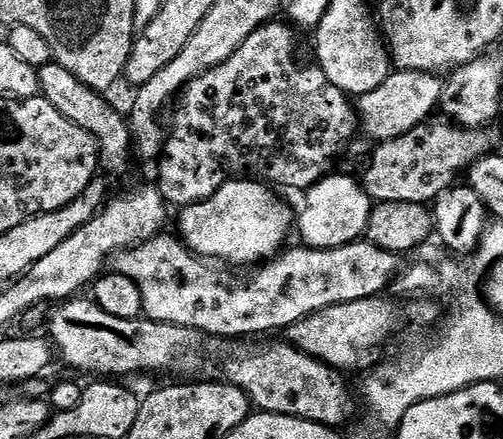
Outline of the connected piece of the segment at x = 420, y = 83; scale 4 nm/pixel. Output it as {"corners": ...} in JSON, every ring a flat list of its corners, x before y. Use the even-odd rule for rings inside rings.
{"corners":[[393,70,387,80,381,86,376,87,370,93,363,94,356,101,357,119,362,133,373,139,373,142,394,140,419,126,425,120,430,119,438,111,441,103,441,86,443,80,440,75,431,72,403,72]]}

